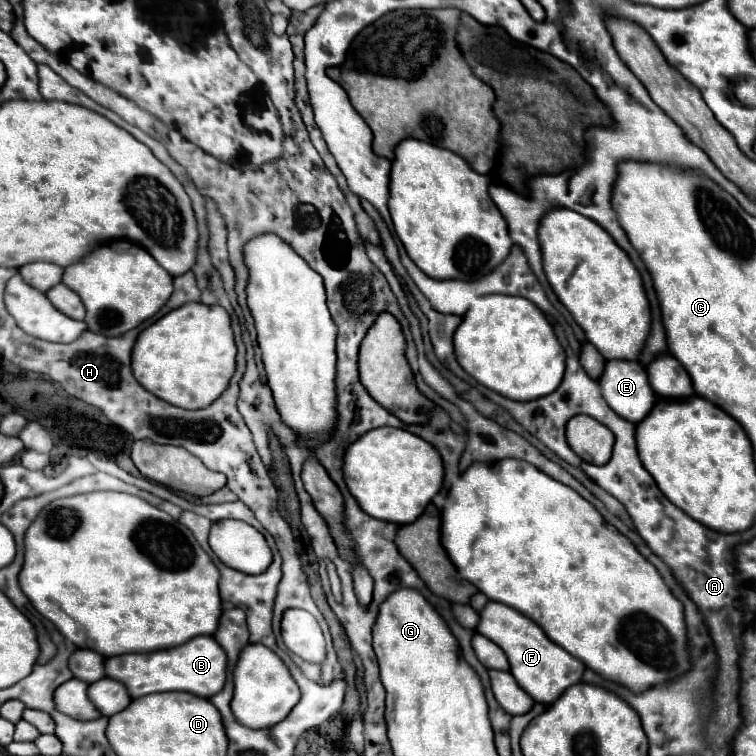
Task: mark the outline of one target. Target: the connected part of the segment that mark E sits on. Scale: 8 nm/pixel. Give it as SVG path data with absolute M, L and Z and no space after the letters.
M608 361L600 377L606 403L626 421L638 425L654 407L656 393L650 387L648 373L634 361Z

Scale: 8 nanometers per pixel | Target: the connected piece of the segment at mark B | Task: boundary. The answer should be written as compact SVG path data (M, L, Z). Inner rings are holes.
M194 637L184 645L162 649L154 653L130 653L106 659L106 675L124 683L132 695L132 699L150 695L150 693L164 693L164 691L188 691L198 697L210 699L216 695L226 683L226 667L228 657L226 651L214 641L214 637Z

